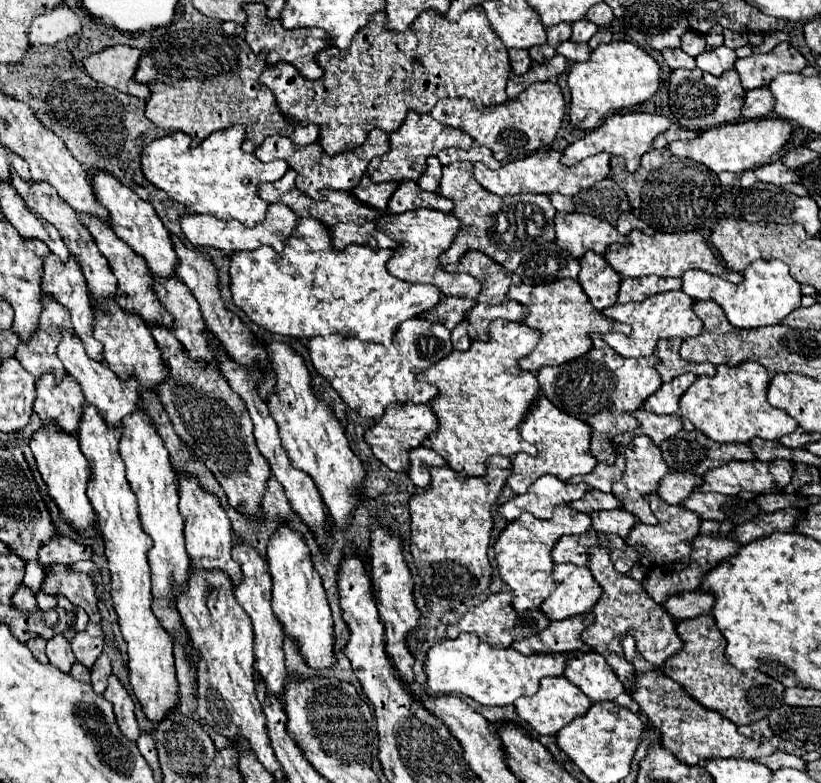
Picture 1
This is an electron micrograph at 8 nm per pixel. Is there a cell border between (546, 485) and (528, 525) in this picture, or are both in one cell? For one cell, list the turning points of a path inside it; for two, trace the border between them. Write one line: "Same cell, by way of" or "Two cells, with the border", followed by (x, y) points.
Two cells, with the border (509, 522), (515, 521), (519, 516), (522, 516), (524, 511), (530, 512), (535, 518), (550, 520), (556, 507), (567, 505)

